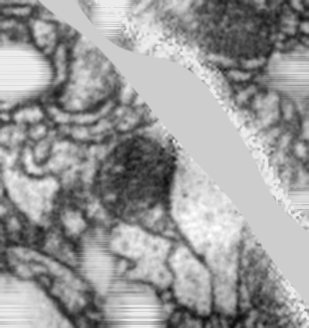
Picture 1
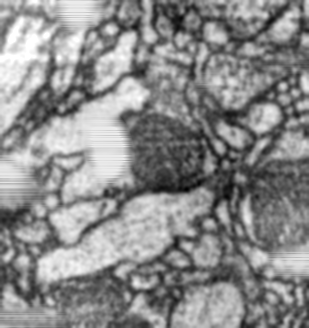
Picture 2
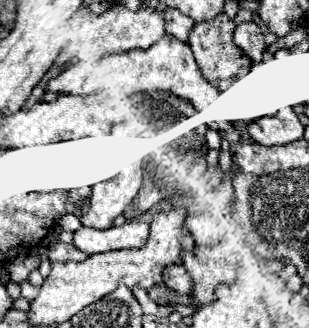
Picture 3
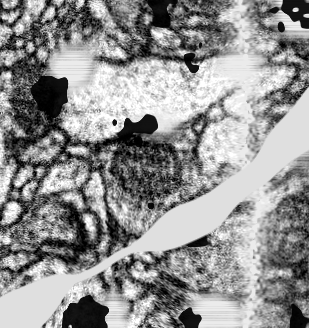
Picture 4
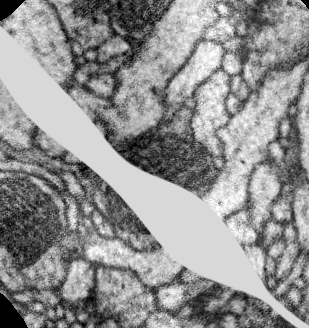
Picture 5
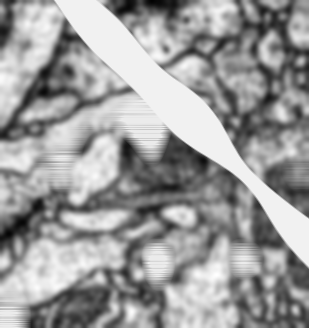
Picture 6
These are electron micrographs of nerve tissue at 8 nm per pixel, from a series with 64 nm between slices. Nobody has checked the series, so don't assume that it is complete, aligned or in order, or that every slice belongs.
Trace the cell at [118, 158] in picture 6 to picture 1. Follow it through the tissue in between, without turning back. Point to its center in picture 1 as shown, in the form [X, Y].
[130, 239]

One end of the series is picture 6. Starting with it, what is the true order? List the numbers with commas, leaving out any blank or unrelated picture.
6, 3, 5, 2, 1, 4

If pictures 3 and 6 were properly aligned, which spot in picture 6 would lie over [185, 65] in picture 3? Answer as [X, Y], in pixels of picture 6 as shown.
[207, 76]

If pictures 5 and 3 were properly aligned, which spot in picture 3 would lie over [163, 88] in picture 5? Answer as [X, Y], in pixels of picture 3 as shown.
[136, 244]

